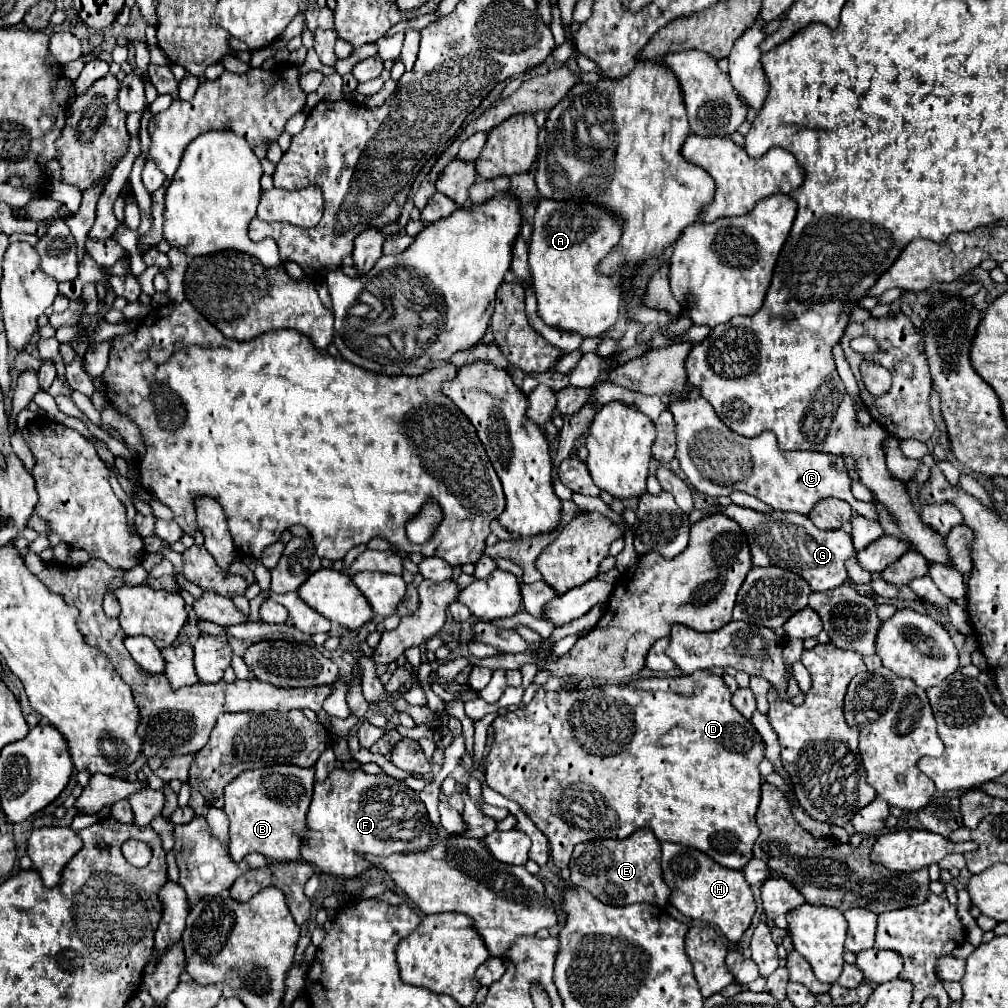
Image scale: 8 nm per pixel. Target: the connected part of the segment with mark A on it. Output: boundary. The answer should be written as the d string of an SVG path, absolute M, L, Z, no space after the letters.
M557 200L539 202L529 242L529 268L537 296L537 314L547 326L595 338L617 322L621 308L619 278L601 276L595 268L619 242L619 236L619 222L599 206Z

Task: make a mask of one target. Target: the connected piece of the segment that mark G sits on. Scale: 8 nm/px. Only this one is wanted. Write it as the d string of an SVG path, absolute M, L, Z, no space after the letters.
M735 504L721 508L721 512L733 518L735 522L739 522L739 526L747 530L755 566L789 568L801 574L809 582L809 586L813 586L813 590L817 592L825 592L841 586L847 580L845 562L849 558L857 558L857 550L853 546L851 534L843 530L819 530L817 526L813 526L813 522L807 516L783 514L783 512L761 514Z

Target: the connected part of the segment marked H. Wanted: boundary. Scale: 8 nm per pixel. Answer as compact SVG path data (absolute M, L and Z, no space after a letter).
M671 842L661 844L661 852L663 880L671 888L669 902L687 918L713 924L727 936L727 940L737 942L741 934L749 928L751 918L755 914L755 898L743 878L743 872L719 866L707 854L695 848L685 848Z

